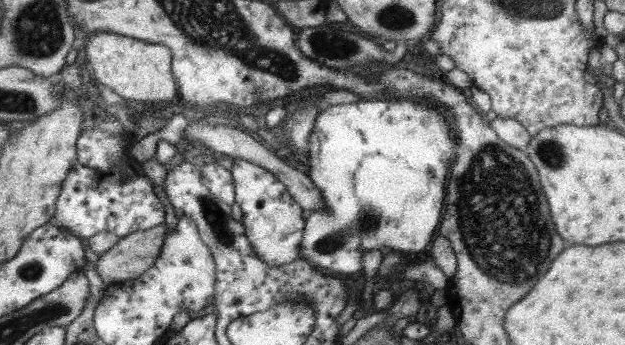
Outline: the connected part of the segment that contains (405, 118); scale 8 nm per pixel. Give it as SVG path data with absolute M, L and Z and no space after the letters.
M375 99L370 101L357 101L355 103L326 105L315 118L315 125L309 138L308 170L307 176L312 179L316 189L322 192L322 199L326 208L320 208L316 212L306 215L303 237L298 253L298 261L312 265L316 270L325 274L339 276L341 274L354 274L362 270L362 253L364 250L380 250L382 246L391 248L392 251L401 251L404 254L419 253L424 250L436 237L437 229L442 219L442 208L444 208L444 194L446 194L446 174L456 158L458 148L457 131L452 131L448 122L440 115L444 111L442 107L427 102L427 100L389 100Z

